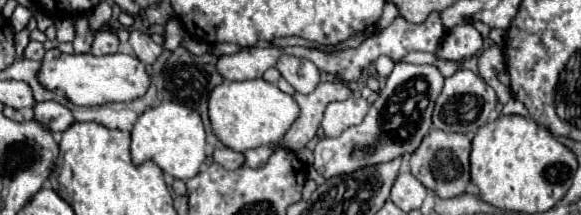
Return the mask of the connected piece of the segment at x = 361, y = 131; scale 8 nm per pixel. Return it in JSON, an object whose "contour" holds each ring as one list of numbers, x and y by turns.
{"contour":[[395,63,391,75,387,77,385,89,371,105,363,123,345,129,335,139,325,137,317,143,315,169,319,171,319,175,331,179,335,175,347,175,361,167,387,163,391,159,413,153,421,145,423,137,429,133,433,105,441,89,443,89,443,75,435,65]]}

